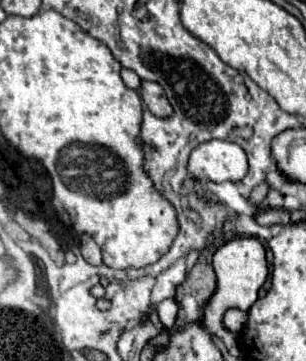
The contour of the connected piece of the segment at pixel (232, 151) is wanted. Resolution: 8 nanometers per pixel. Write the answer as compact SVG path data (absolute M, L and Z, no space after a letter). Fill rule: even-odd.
M209 140L199 144L187 162L187 170L195 180L239 182L247 174L247 154L235 142Z

